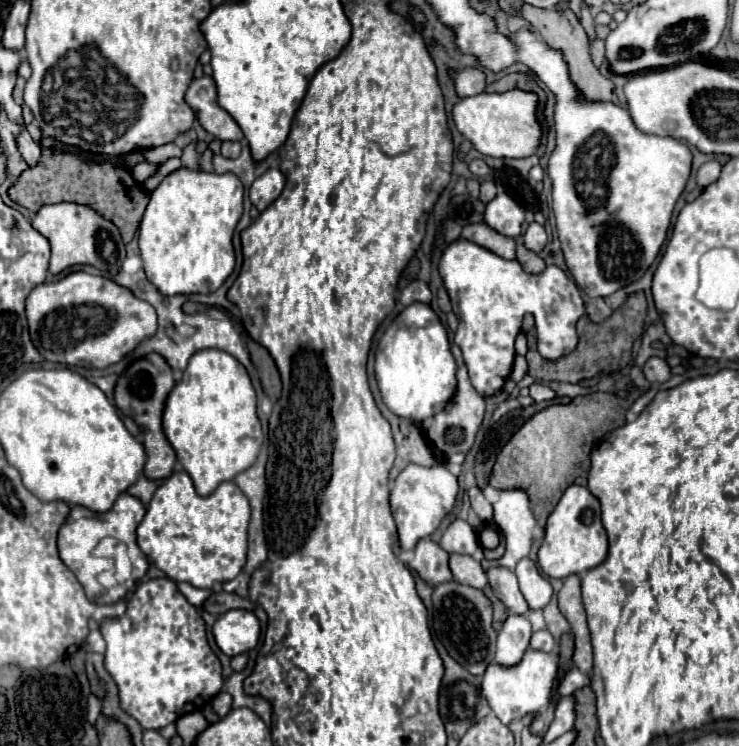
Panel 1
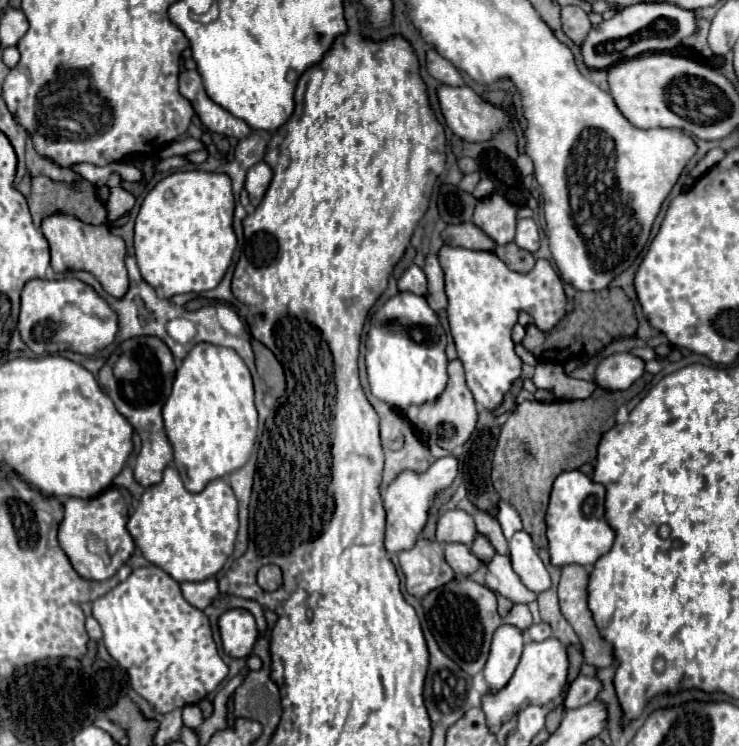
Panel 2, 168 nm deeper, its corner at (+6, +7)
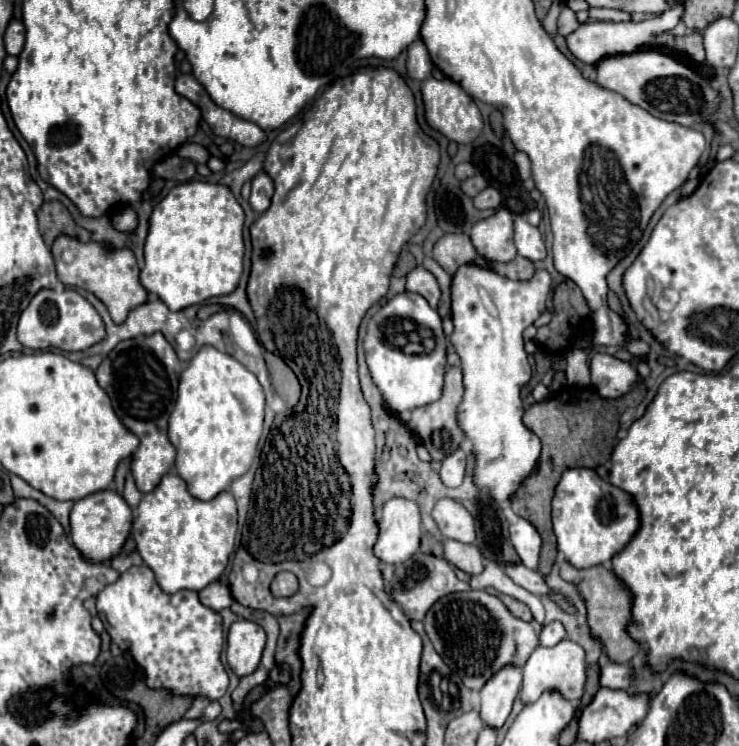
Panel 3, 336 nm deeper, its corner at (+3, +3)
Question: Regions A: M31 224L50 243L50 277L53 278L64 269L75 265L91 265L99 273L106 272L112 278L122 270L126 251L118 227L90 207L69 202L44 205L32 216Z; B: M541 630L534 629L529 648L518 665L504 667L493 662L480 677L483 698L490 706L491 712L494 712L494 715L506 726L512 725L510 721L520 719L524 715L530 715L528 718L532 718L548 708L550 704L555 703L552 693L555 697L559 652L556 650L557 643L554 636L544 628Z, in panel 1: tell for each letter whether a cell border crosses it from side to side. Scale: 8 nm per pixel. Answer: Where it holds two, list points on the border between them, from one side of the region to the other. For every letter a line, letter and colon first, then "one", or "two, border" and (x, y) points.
A: one
B: two, border (529, 648), (545, 651), (556, 650)

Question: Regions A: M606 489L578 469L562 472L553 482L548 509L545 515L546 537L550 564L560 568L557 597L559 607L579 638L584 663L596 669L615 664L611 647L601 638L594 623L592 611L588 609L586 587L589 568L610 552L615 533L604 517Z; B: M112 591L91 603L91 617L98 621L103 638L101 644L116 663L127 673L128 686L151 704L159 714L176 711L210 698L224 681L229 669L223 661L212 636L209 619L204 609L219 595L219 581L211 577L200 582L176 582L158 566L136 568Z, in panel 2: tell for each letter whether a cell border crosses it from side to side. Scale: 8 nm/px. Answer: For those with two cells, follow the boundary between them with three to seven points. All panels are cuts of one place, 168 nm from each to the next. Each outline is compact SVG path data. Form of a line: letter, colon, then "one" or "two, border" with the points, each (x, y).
A: two, border (560, 568), (569, 563), (577, 563), (588, 568)
B: two, border (180, 583), (182, 595), (193, 605), (203, 610)

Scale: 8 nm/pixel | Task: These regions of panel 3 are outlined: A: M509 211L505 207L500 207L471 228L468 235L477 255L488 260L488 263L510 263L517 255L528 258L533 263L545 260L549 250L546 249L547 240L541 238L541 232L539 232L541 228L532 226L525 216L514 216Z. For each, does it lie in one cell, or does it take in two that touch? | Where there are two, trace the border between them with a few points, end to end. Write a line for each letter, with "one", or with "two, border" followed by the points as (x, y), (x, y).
A: two, border (515, 216), (512, 224), (513, 242), (518, 254)

